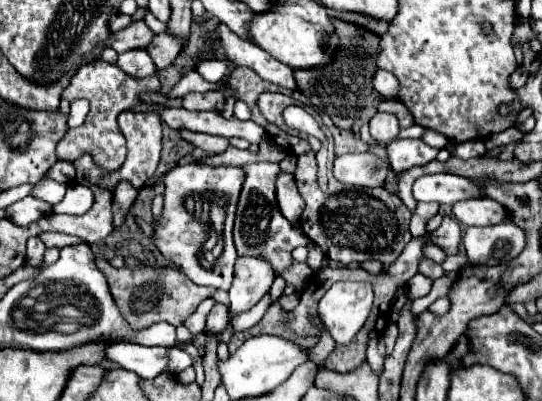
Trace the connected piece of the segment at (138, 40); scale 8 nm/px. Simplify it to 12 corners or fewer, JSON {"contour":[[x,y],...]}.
{"contour":[[145,21],[113,33],[107,45],[117,53],[145,49],[155,33]]}

